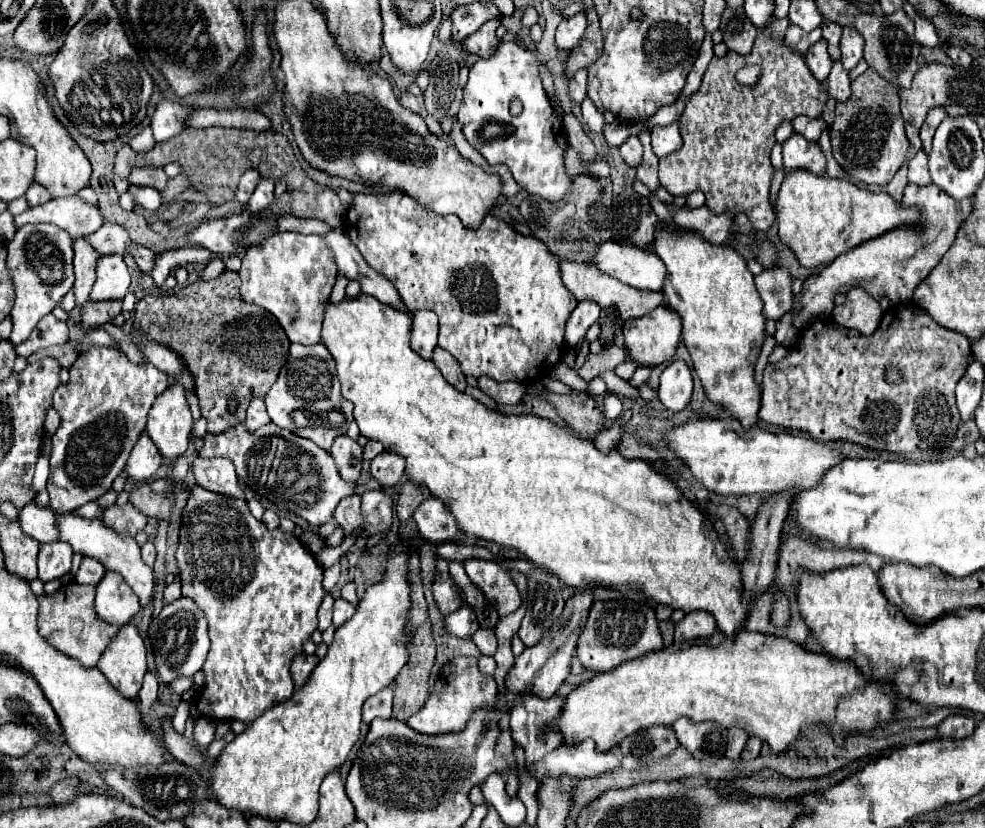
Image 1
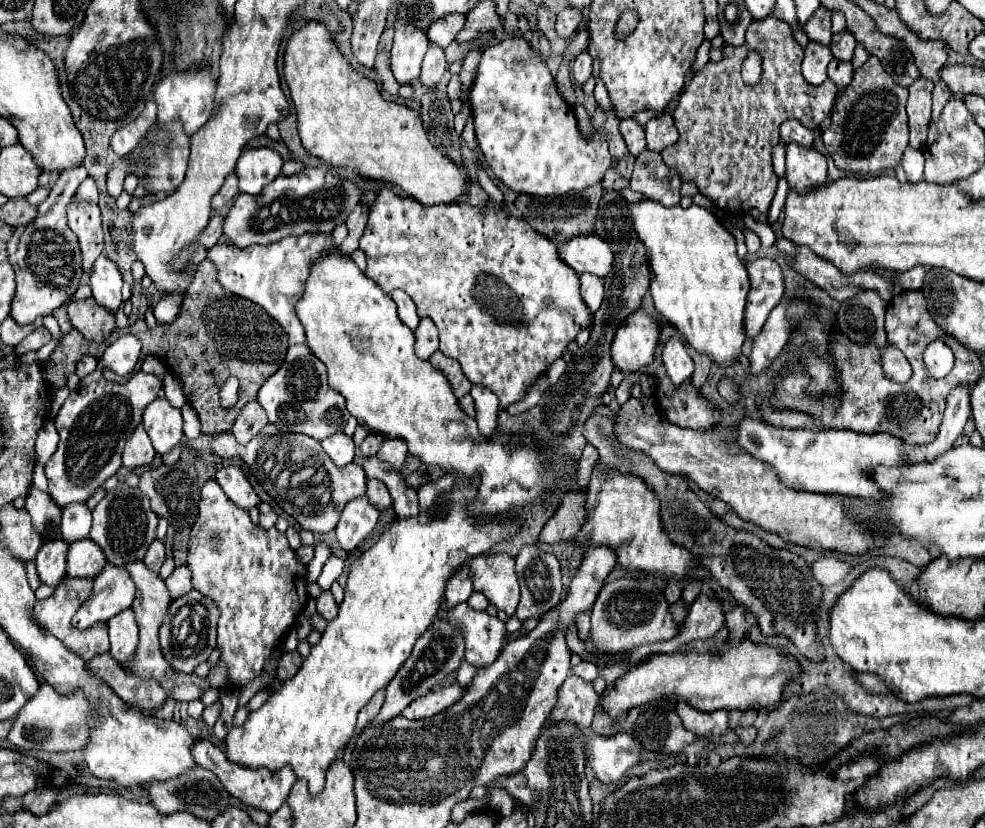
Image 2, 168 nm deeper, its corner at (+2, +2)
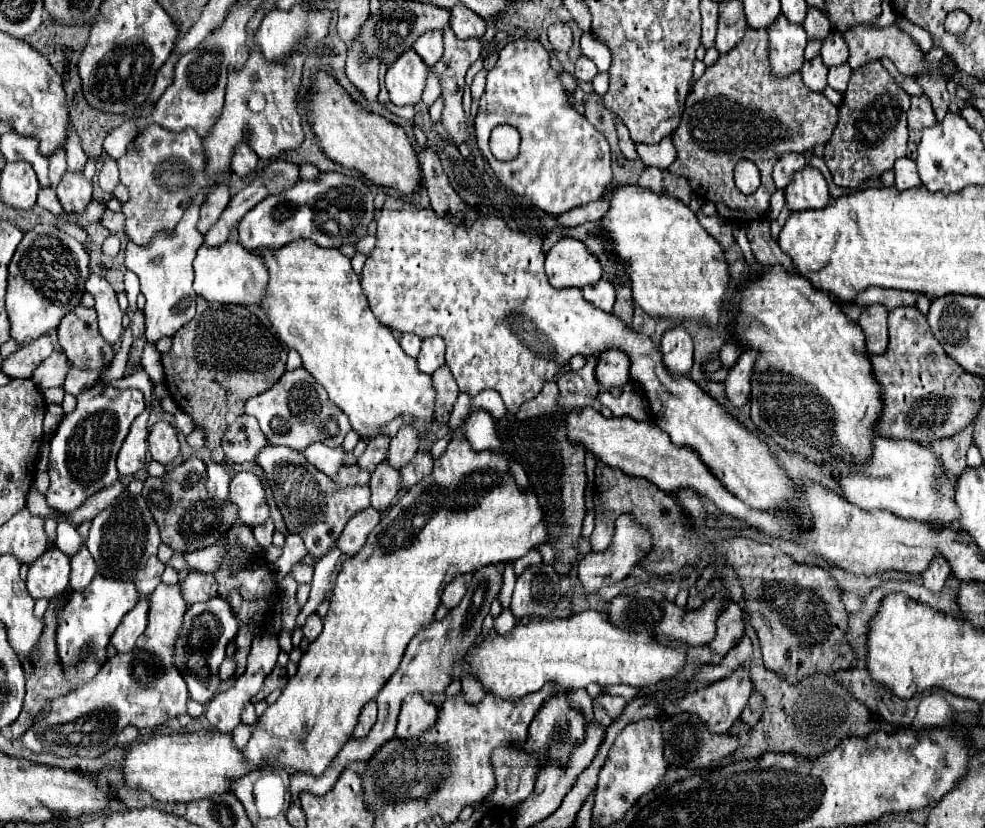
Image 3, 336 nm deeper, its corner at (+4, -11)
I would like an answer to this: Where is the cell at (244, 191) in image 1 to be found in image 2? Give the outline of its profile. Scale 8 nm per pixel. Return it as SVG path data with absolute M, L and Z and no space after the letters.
M236 174L228 176L228 180L224 180L220 192L216 196L212 196L212 210L218 210L222 208L224 204L228 204L238 192L238 180L236 180Z

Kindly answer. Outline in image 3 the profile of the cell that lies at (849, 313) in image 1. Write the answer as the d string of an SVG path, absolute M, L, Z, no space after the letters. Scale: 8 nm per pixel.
M870 305L862 311L860 319L856 321L866 337L866 351L868 353L884 353L888 345L888 329L886 329L888 311L884 305Z

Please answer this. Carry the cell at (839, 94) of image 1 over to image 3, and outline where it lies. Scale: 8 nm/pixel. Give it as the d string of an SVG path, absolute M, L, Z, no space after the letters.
M842 65L842 67L830 69L830 73L828 73L828 85L832 89L844 93L846 91L846 85L848 85L848 79L850 79L850 73L852 73L850 65Z

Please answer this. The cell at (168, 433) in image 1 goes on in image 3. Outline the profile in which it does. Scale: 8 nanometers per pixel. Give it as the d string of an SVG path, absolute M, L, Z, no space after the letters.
M166 421L154 423L150 429L150 435L148 435L148 449L150 449L154 461L158 461L162 465L172 463L180 451L176 429Z

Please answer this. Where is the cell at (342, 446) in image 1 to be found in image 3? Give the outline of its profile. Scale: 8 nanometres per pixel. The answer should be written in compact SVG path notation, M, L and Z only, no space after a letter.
M312 443L304 455L306 459L320 469L322 473L326 473L328 477L336 477L338 471L344 467L344 449L342 447L326 447L322 443Z

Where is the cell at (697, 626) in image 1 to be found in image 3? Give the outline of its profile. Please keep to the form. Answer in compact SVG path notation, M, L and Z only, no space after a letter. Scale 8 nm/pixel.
M726 603L716 621L716 637L708 643L712 653L726 655L744 635L744 621L742 609L736 603Z

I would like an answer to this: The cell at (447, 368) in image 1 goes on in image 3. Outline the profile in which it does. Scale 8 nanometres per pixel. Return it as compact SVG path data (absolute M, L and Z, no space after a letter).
M446 365L436 369L436 373L432 375L432 383L436 389L436 421L448 423L452 407L460 395L458 385L456 385L456 381Z

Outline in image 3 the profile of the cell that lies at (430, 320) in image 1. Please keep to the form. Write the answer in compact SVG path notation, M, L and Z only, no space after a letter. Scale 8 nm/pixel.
M430 337L422 341L422 349L418 355L418 369L422 373L432 375L438 367L444 365L444 339L442 337Z

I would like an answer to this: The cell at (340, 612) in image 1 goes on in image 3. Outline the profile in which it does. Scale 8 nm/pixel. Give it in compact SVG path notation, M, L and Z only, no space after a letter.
M312 613L304 625L304 637L308 641L314 641L320 633L322 633L322 617L318 613Z

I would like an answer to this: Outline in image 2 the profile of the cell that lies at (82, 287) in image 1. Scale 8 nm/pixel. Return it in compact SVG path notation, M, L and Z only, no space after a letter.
M74 198L68 204L68 226L80 240L82 248L82 268L84 274L90 274L94 260L104 250L104 234L100 226L100 208L92 202L76 202Z

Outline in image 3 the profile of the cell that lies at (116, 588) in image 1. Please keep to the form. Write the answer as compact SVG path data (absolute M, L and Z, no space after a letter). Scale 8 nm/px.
M96 575L94 581L84 591L72 591L68 605L62 611L62 621L58 619L56 645L60 663L68 671L74 689L90 681L98 669L106 663L106 647L114 629L120 625L122 617L138 603L138 591L132 581L116 581Z

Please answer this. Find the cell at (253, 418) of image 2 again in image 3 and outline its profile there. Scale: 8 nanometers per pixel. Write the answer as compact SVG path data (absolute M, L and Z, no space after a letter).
M250 415L238 417L224 433L222 437L222 449L224 455L232 463L244 463L252 461L256 453L266 445L266 435L260 431L258 421Z

